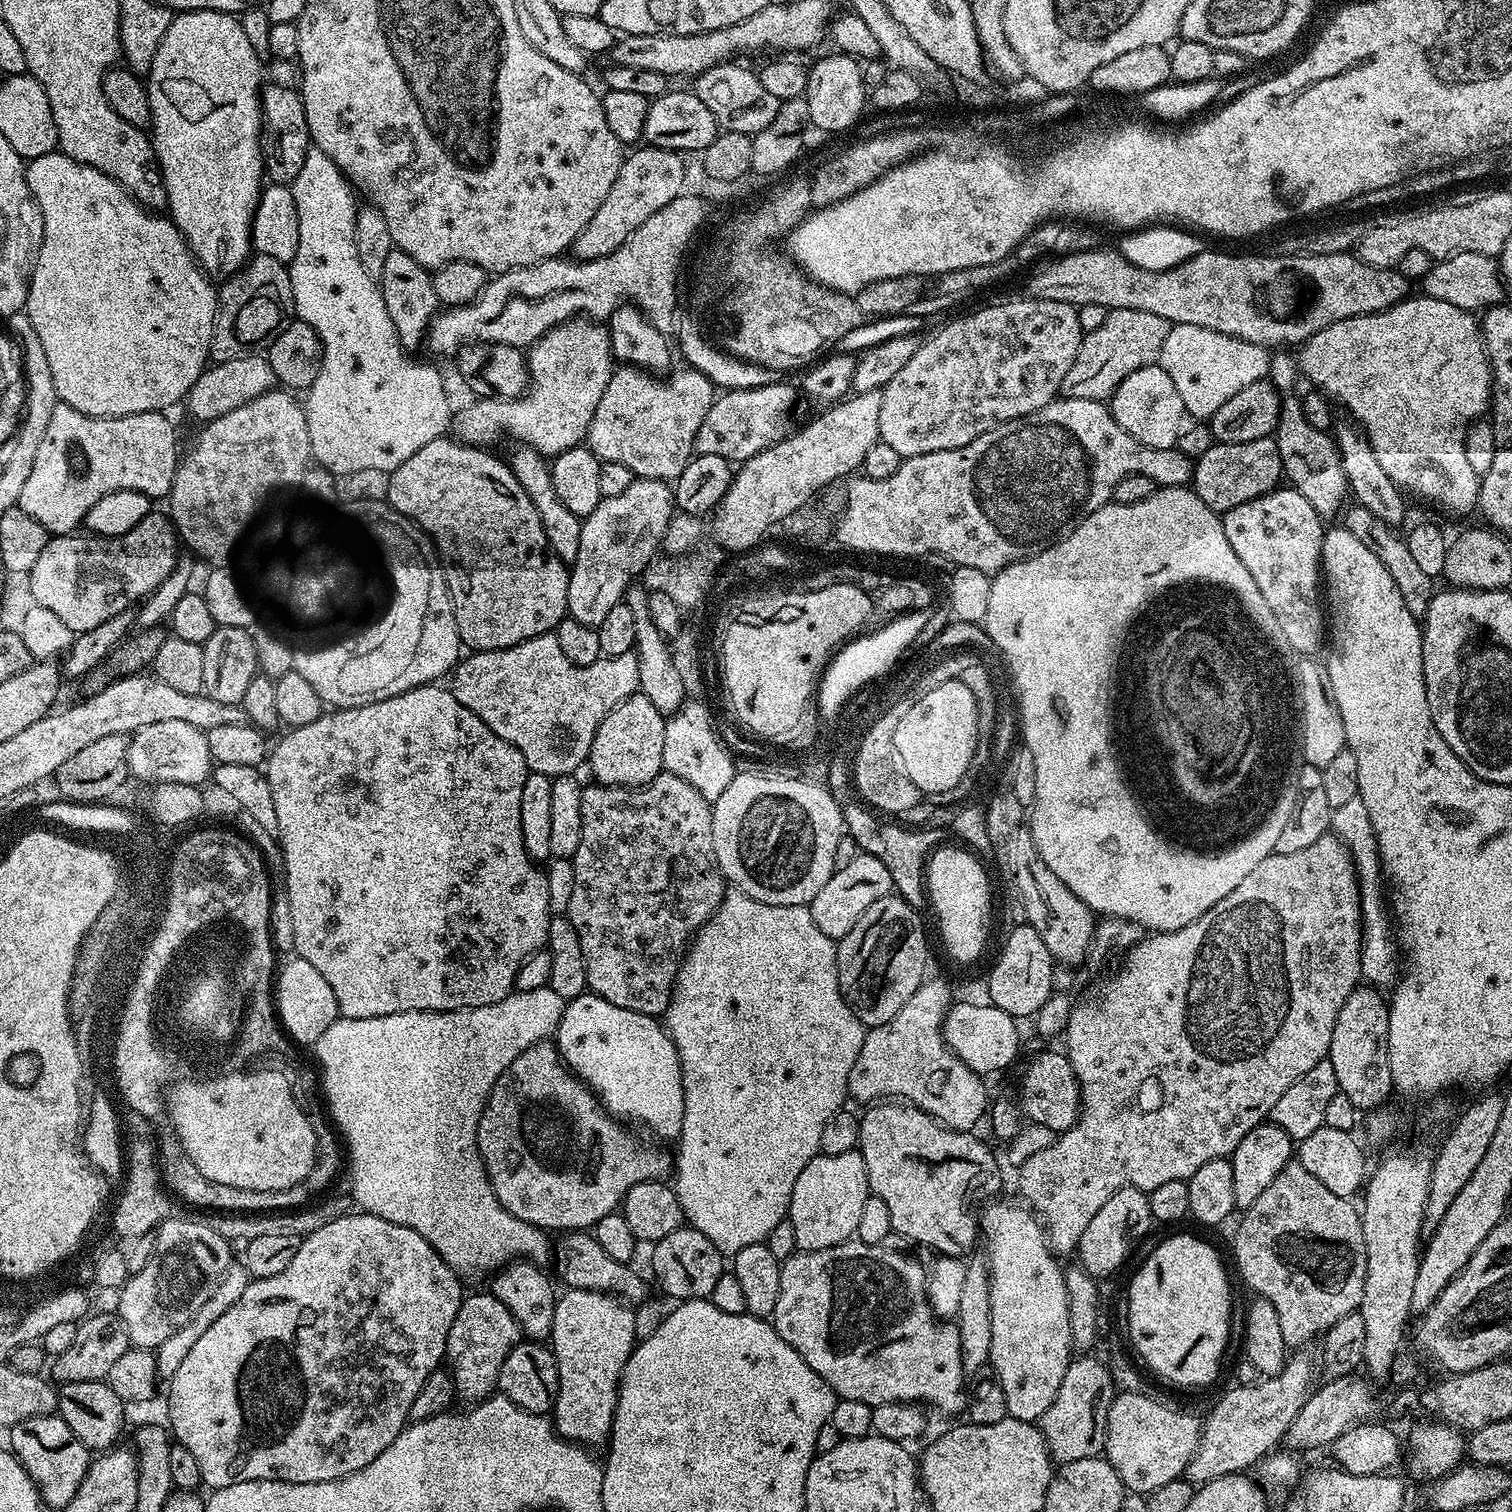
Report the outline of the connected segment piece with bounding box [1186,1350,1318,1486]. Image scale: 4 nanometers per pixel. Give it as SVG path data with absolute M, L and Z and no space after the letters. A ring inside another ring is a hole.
M1304 1350L1291 1353L1277 1376L1260 1378L1252 1385L1232 1386L1213 1406L1212 1413L1203 1417L1198 1448L1190 1458L1186 1473L1193 1485L1209 1484L1214 1478L1247 1473L1251 1464L1252 1467L1259 1465L1261 1460L1277 1451L1276 1443L1287 1437L1290 1422L1298 1418L1298 1410L1302 1410L1317 1383L1317 1353L1315 1356L1312 1352L1300 1351Z

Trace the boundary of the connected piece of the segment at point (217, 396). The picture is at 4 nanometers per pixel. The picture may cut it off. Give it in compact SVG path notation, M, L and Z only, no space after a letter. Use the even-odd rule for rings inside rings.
M267 355L239 356L230 358L221 364L213 363L205 367L198 382L190 386L188 395L184 397L182 404L183 407L188 407L188 412L194 419L200 420L199 423L205 425L222 414L230 414L230 410L238 410L238 406L246 406L246 402L258 398L264 392L273 391L277 384L276 375Z

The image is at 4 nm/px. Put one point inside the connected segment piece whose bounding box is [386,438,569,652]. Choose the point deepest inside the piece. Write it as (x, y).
(506, 584)

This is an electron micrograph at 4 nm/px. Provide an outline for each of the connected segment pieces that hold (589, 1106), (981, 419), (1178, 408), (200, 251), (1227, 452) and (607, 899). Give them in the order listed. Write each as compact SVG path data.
M555 1043L531 1044L496 1079L478 1122L478 1150L498 1202L514 1218L522 1218L536 1228L595 1229L599 1220L623 1205L630 1186L647 1180L664 1180L674 1168L671 1151L663 1152L652 1144L643 1144L620 1124L623 1123L619 1119L604 1111L592 1089L569 1072Z
M1008 300L1005 304L992 304L989 308L980 308L973 316L960 316L957 320L949 322L945 328L940 328L929 340L921 343L918 354L906 362L906 366L896 375L890 378L890 382L882 389L882 411L878 414L878 430L880 440L892 449L898 450L901 458L917 456L918 454L934 454L938 450L958 450L958 446L966 446L966 442L974 442L983 432L988 432L997 424L1004 424L1008 420L1017 420L1026 414L1034 414L1034 410L1042 410L1050 401L1060 396L1062 378L1074 366L1074 358L1078 354L1078 346L1082 342L1084 332L1080 329L1077 305L1066 302L1050 302L1049 300Z
M1159 364L1143 367L1124 378L1110 397L1110 407L1112 416L1128 434L1154 449L1175 447L1184 429L1186 413L1182 398L1170 374Z
M200 8L196 12L182 12L173 15L170 30L166 30L166 34L162 34L162 42L158 42L158 54L154 54L152 69L146 73L148 102L152 115L150 139L152 149L156 155L156 165L160 168L160 177L164 180L166 208L169 208L167 211L170 213L170 219L175 224L176 229L184 235L184 240L188 243L192 255L196 257L197 264L212 278L233 276L248 263L250 253L253 251L252 219L262 191L260 179L263 181L266 176L264 154L260 151L260 130L262 127L260 118L260 94L262 91L260 68L262 68L262 61L254 54L254 46L250 46L250 41L242 31L239 19L230 12L215 12L214 10Z
M1275 439L1251 440L1241 444L1218 444L1210 446L1206 454L1195 461L1191 487L1198 498L1206 502L1217 514L1228 512L1242 502L1264 496L1281 483L1282 465Z
M663 770L649 784L642 784L638 788L619 788L595 782L589 785L582 787L582 839L578 841L578 850L574 850L571 858L574 866L574 890L570 893L570 906L566 913L582 946L588 988L595 995L606 998L606 1002L622 1006L622 1010L634 1010L638 1014L659 1017L672 1001L672 987L676 985L676 975L680 963L684 961L688 945L692 943L692 937L720 909L720 903L726 895L726 881L720 873L720 867L716 865L714 854L712 804L701 792L694 790L694 786L686 782L686 778Z

